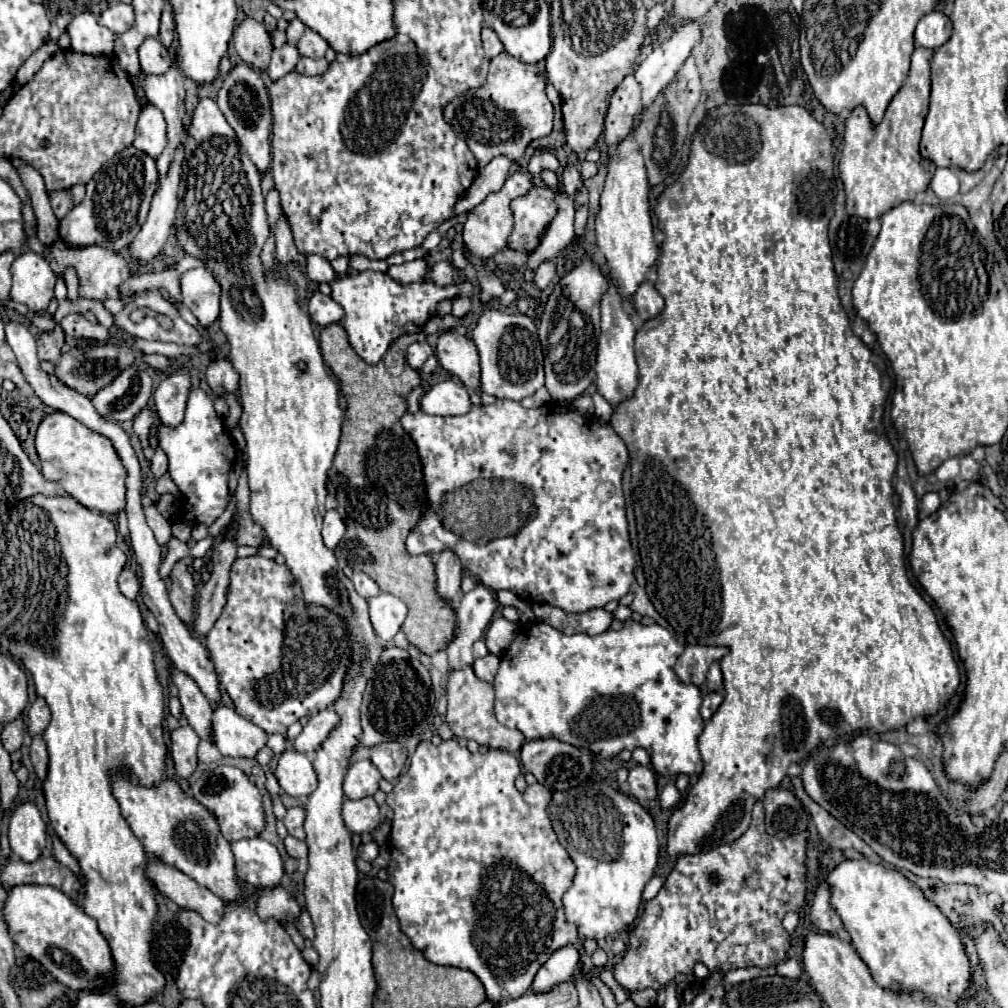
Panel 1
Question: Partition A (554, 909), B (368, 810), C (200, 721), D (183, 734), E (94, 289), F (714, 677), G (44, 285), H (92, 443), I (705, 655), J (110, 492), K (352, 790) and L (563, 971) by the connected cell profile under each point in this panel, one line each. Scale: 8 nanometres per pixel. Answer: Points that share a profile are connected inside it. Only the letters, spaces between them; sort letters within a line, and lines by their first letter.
A
B
C
D
E
F
G
H J
I
K
L

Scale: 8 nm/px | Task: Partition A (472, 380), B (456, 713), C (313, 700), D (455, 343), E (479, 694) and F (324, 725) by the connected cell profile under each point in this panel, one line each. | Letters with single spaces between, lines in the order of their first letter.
A D
B E
C
F

